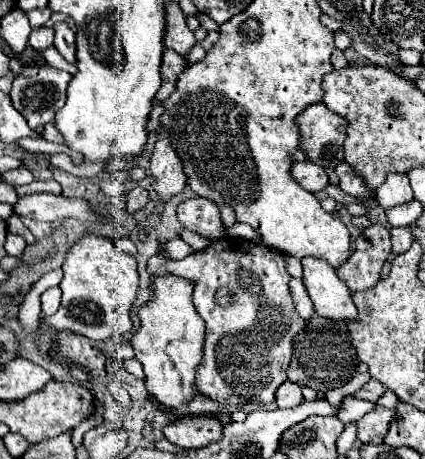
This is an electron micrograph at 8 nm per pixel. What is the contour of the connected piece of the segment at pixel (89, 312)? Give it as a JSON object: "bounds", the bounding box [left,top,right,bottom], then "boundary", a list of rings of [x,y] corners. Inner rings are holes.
{"bounds":[36,234,138,356],"boundary":[[[84,234],[64,254],[62,270],[62,304],[56,314],[44,318],[46,330],[36,336],[40,356],[48,354],[48,338],[52,338],[52,330],[72,330],[90,340],[108,340],[124,336],[132,328],[130,306],[134,304],[138,292],[136,258],[132,254],[122,252],[104,236]]]}

